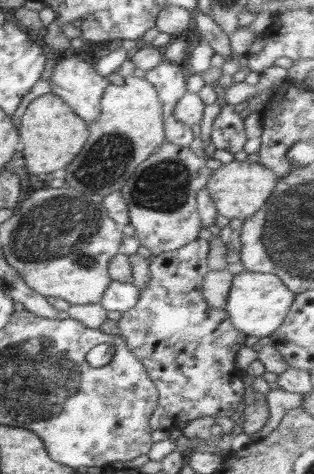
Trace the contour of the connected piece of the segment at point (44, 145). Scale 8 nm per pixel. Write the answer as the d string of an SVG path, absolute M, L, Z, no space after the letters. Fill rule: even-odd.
M53 92L36 97L26 107L19 133L26 168L31 174L41 177L67 168L75 156L83 151L90 134L87 122Z

